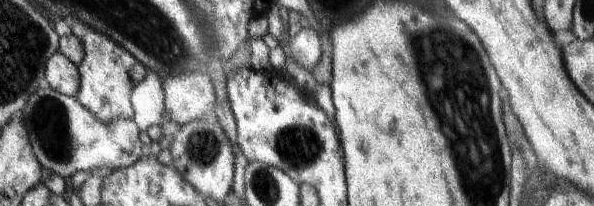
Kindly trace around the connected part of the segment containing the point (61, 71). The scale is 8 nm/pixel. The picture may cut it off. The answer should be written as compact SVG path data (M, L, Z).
M59 51L47 60L45 78L51 88L68 97L75 97L79 90L80 80L77 66Z

